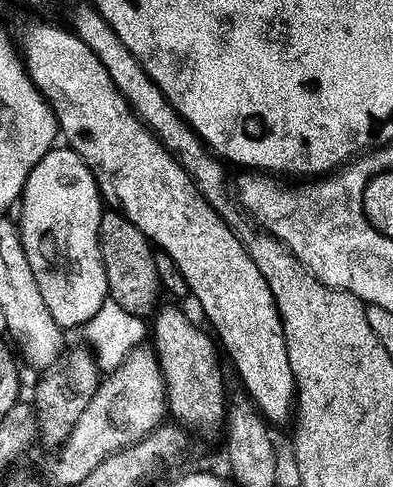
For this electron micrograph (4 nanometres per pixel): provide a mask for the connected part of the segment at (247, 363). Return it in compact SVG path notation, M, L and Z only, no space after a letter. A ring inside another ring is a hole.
M34 22L22 34L20 52L34 86L54 110L59 133L63 139L66 137L65 145L78 153L84 164L88 164L103 199L107 203L116 204L129 222L140 228L145 238L149 238L159 251L167 253L176 262L176 268L187 281L193 300L195 298L199 308L206 313L206 318L210 321L209 329L216 335L225 357L226 354L230 357L235 372L242 377L241 389L249 395L250 401L257 406L266 422L289 423L296 406L296 391L292 368L288 364L284 328L276 300L272 296L272 288L268 288L268 280L260 276L260 268L256 268L243 239L237 238L233 228L210 207L213 206L211 199L200 193L190 173L166 150L161 140L143 126L130 103L116 89L104 64L71 29L46 22Z

